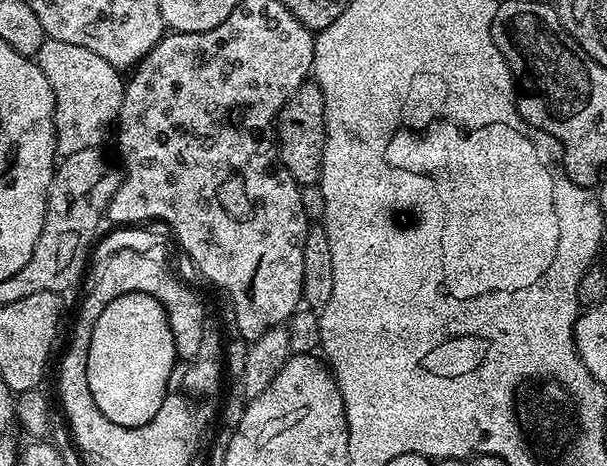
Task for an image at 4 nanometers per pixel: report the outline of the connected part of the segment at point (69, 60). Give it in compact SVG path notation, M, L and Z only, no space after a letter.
M47 37L44 47L40 47L37 55L40 71L44 71L44 79L54 92L54 140L59 154L75 153L99 148L106 136L111 136L118 120L118 112L122 106L124 92L123 74L108 59L100 59L96 51L88 51L88 47L79 47L77 43L64 43L60 39Z

